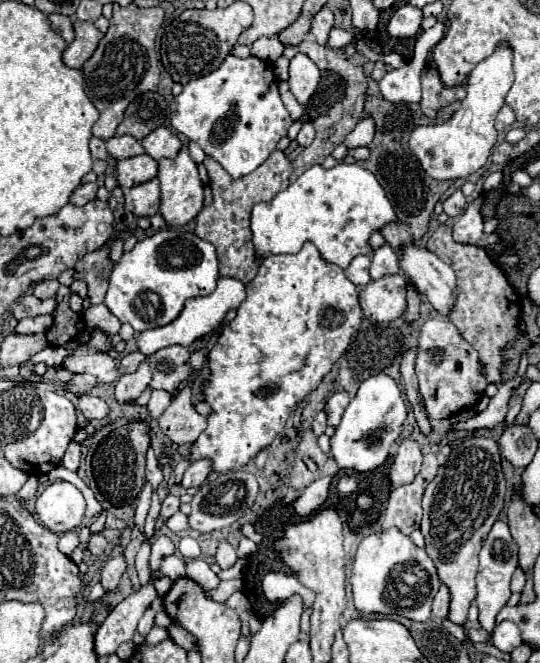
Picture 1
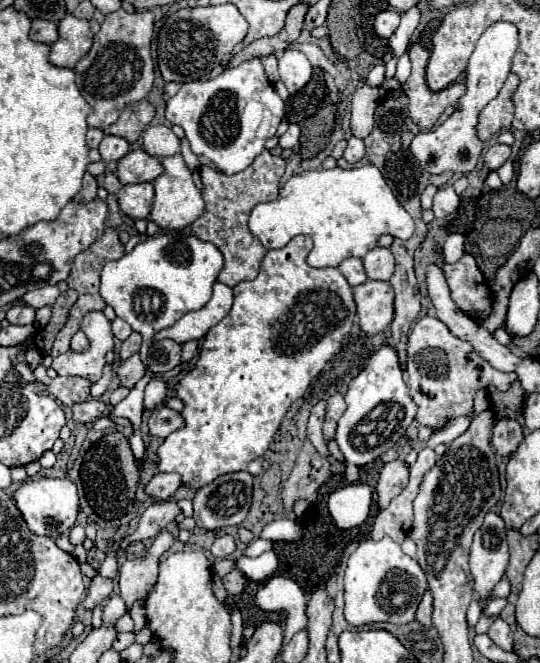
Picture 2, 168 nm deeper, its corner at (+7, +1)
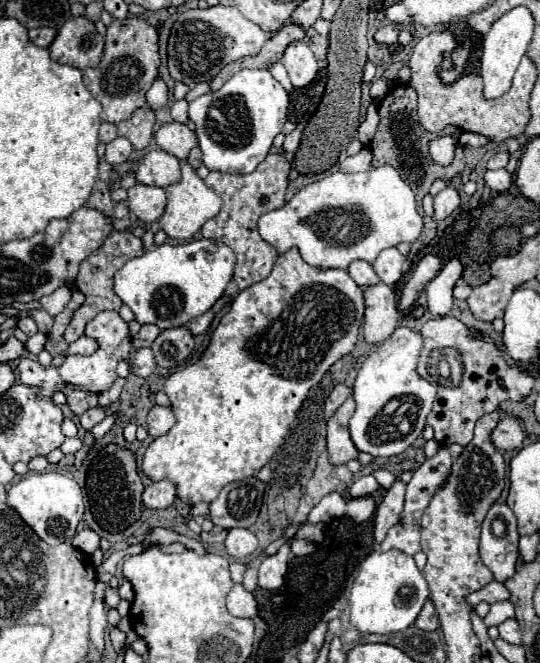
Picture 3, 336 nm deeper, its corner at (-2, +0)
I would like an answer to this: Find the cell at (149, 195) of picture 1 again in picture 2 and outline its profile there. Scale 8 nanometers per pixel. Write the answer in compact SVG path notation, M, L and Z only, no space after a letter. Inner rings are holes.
M136 183L136 185L124 185L116 193L120 209L132 217L134 221L146 219L152 209L154 201L154 187L152 183Z

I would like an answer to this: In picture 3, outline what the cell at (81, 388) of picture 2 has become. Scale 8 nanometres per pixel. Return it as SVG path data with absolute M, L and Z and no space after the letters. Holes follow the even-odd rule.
M65 384L63 394L67 396L67 406L69 406L77 416L81 416L85 410L97 406L97 394L85 392L85 390L81 390L79 386Z

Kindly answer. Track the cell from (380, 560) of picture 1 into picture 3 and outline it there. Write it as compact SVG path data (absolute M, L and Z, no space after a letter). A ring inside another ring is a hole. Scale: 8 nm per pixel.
M395 548L387 552L375 550L361 562L359 574L349 594L351 624L365 634L389 634L407 630L419 616L427 598L429 586L419 568L415 566L413 556L399 552Z

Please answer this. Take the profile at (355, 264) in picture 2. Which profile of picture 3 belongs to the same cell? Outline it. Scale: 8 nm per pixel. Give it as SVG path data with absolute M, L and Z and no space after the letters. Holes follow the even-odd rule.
M355 260L347 272L351 274L351 278L361 286L361 288L367 288L367 286L373 286L379 282L379 276L375 274L373 266L369 262L363 262L363 260Z

